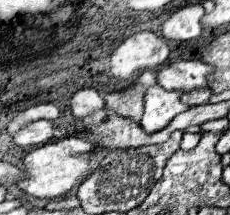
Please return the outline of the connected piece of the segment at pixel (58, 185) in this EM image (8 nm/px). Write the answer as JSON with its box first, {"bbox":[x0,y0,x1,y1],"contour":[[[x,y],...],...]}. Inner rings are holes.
{"bbox":[18,137,94,199],"contour":[[[66,137],[32,149],[24,159],[24,177],[18,187],[40,199],[56,199],[74,191],[90,175],[90,149],[94,145],[80,137]]]}

